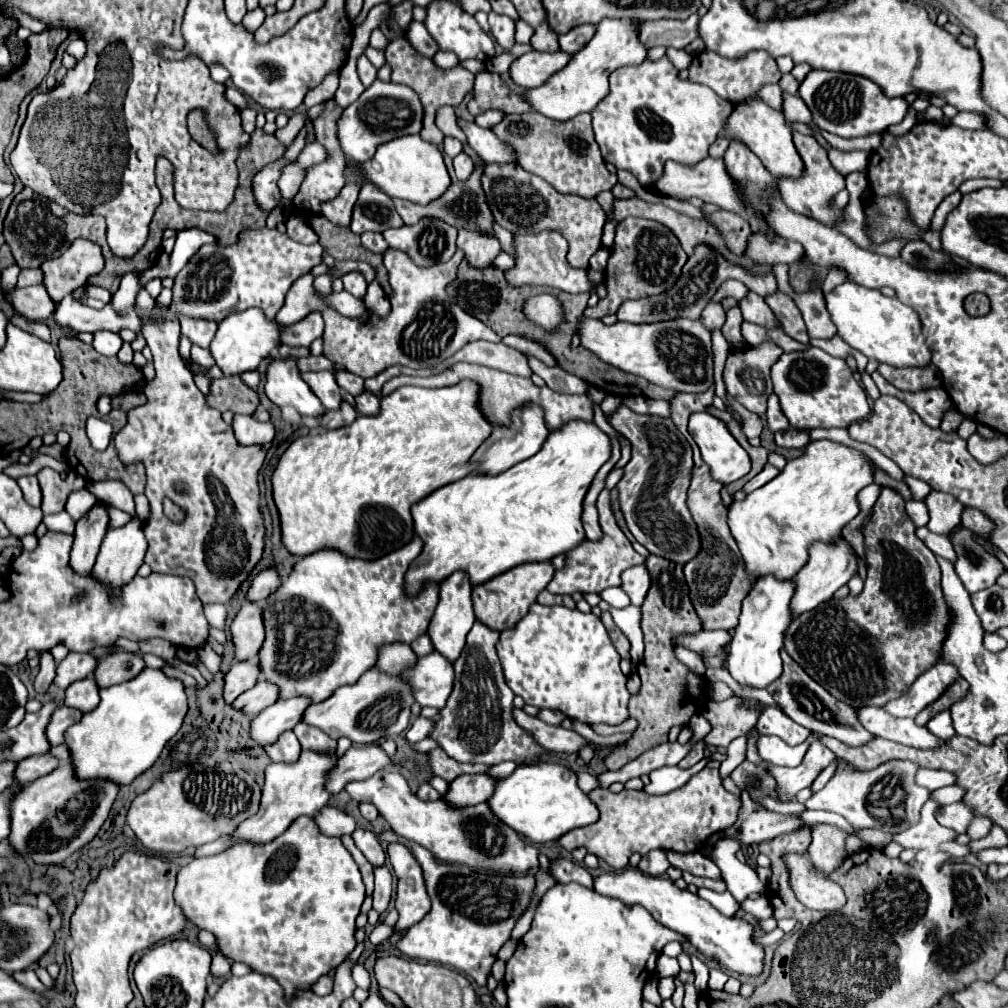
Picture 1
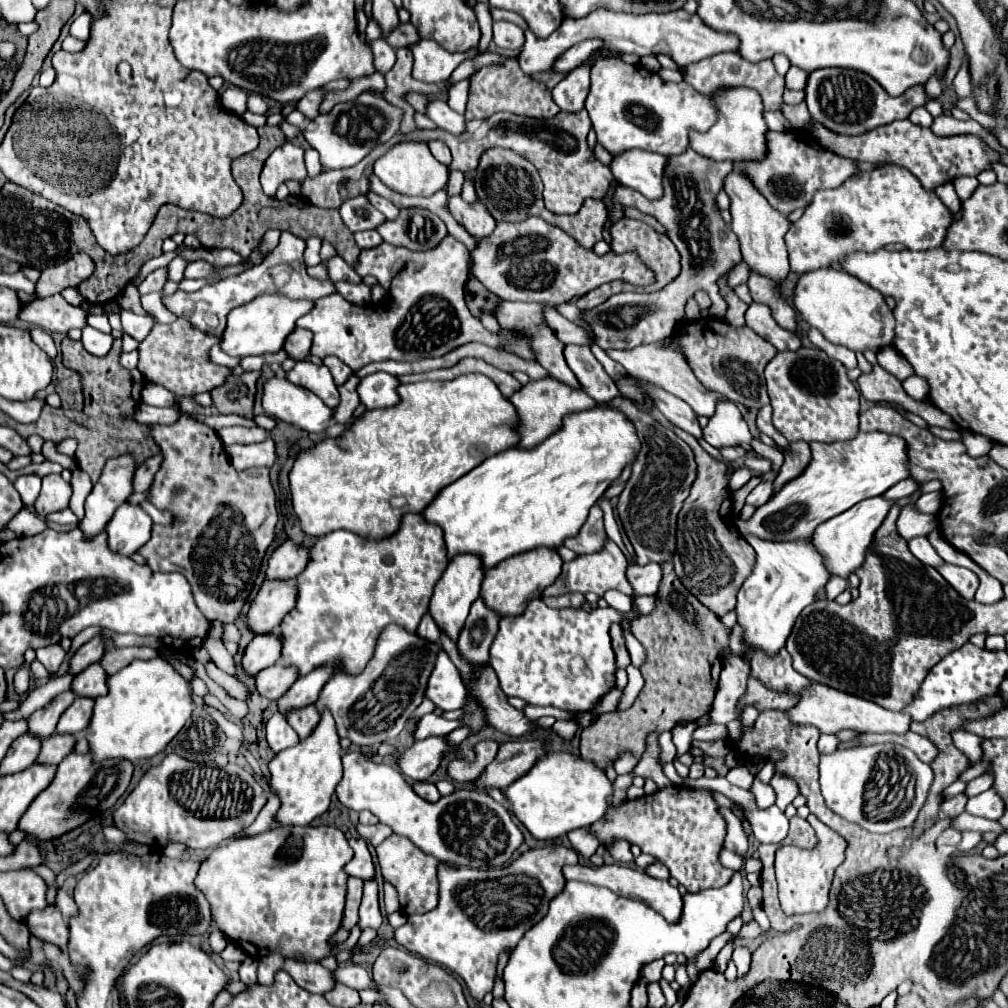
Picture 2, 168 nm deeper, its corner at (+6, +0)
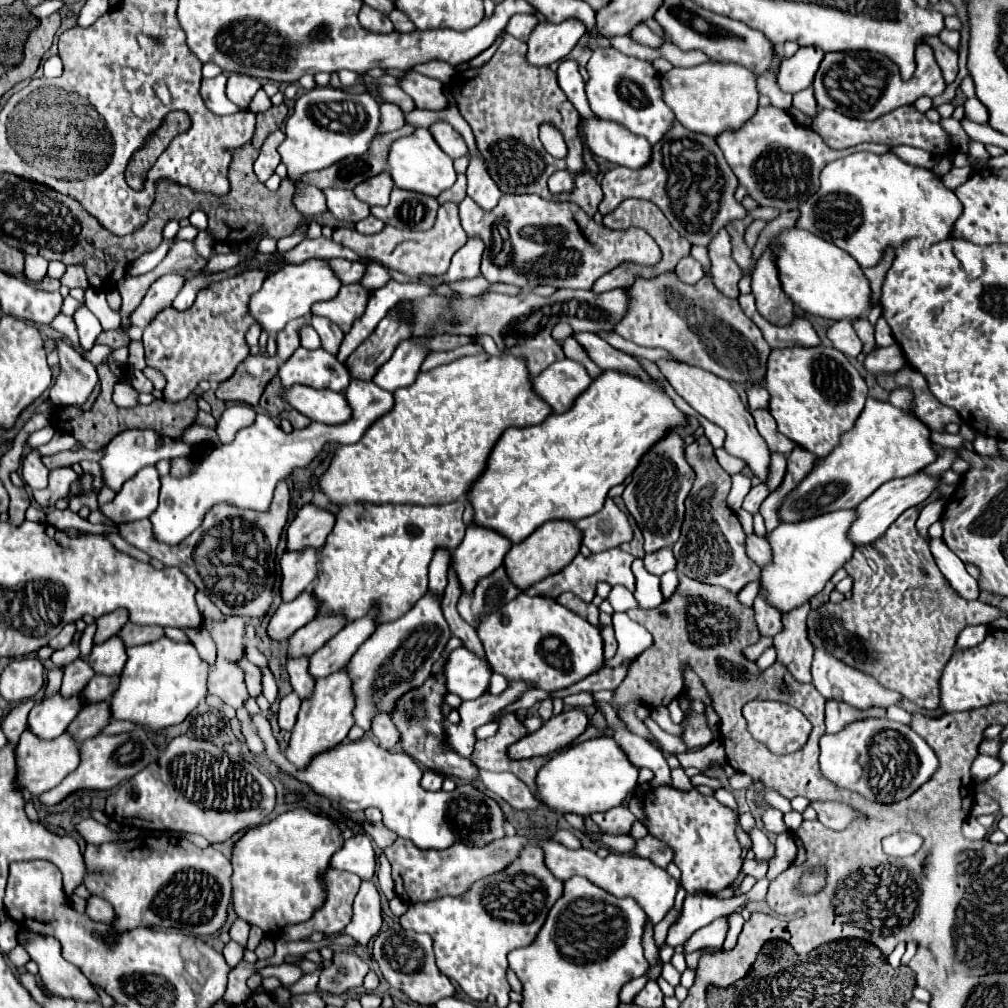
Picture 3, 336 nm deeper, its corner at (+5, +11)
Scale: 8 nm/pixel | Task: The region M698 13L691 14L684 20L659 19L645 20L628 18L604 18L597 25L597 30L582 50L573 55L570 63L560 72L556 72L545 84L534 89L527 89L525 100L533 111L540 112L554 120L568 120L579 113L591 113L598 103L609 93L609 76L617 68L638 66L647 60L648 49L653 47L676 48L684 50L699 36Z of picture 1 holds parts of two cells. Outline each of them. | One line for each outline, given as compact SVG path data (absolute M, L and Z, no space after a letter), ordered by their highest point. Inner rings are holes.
M694 13L684 20L641 21L637 28L638 38L647 49L663 46L684 50L698 38L699 20L698 13Z
M602 19L592 40L573 55L568 65L553 74L542 86L527 89L525 100L532 106L533 111L560 121L574 118L579 113L591 113L608 95L609 76L612 71L624 66L638 66L647 60L648 49L638 38L637 28L640 23L639 19Z

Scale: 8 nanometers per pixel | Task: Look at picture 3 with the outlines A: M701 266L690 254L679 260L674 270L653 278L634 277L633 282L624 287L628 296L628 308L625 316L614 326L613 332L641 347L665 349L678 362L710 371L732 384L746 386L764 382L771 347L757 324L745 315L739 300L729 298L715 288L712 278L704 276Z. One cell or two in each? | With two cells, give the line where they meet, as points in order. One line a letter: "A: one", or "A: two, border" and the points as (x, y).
A: two, border (674, 269), (675, 273), (688, 283), (694, 283), (704, 276)

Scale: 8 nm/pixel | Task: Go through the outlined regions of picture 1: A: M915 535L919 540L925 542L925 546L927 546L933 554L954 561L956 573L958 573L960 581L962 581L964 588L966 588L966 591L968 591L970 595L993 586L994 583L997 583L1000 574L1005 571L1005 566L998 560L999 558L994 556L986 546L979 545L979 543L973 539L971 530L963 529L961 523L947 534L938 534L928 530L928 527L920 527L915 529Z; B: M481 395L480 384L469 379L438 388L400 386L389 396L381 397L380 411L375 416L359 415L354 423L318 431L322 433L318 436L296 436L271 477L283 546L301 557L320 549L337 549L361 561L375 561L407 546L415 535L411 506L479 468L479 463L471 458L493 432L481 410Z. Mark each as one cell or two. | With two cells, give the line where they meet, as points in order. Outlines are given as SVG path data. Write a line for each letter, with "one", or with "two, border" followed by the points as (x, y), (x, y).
A: two, border (962, 529), (959, 529), (951, 537), (956, 554), (954, 561)
B: one

